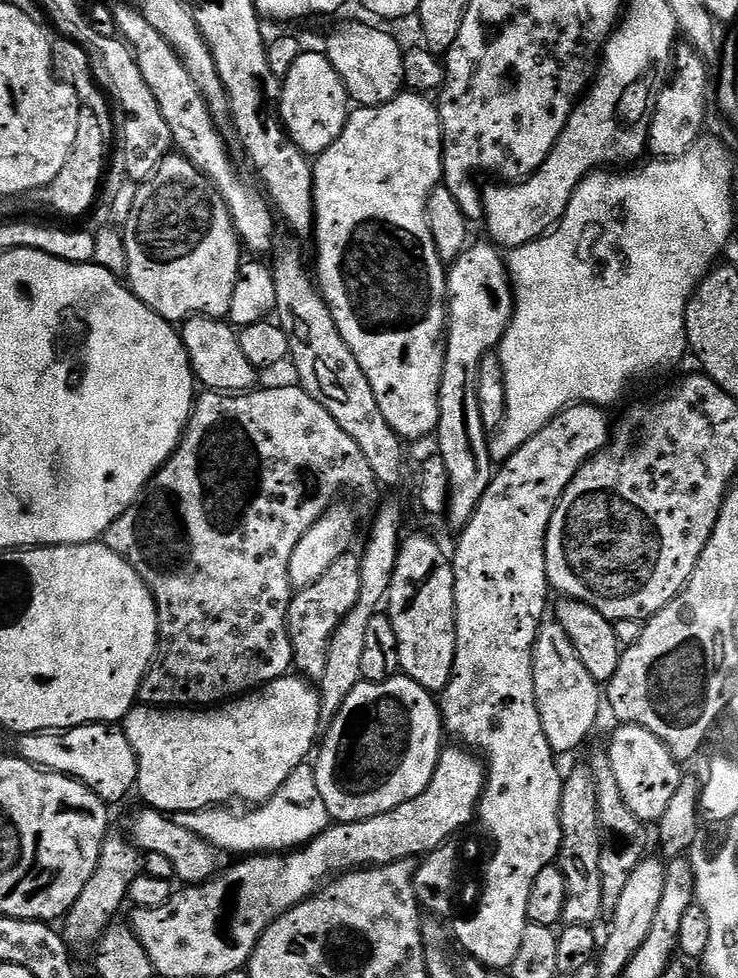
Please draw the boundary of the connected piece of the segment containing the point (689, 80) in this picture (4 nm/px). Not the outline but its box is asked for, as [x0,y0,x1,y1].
[646,42,708,160]

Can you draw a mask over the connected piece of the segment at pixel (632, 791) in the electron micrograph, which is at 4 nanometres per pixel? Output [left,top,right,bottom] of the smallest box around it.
[606,724,682,825]

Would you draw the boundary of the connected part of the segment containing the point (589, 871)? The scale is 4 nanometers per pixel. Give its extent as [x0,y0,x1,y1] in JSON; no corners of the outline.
[558,767,604,926]

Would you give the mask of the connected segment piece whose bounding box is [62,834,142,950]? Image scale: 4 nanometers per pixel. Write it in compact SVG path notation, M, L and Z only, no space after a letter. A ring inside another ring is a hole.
M109 834L104 838L104 845L98 858L98 866L86 882L86 890L78 894L78 902L63 917L62 935L69 949L91 949L98 941L100 935L117 919L116 911L128 900L128 891L134 882L134 878L142 875L142 856L135 844L124 840L115 834ZM125 840L125 841L124 841Z

